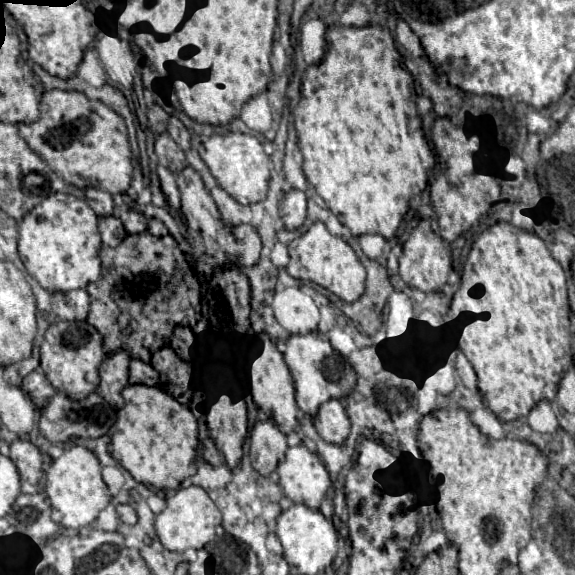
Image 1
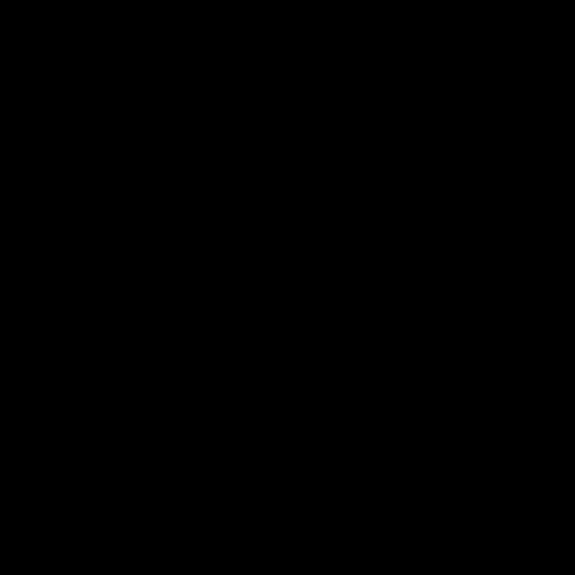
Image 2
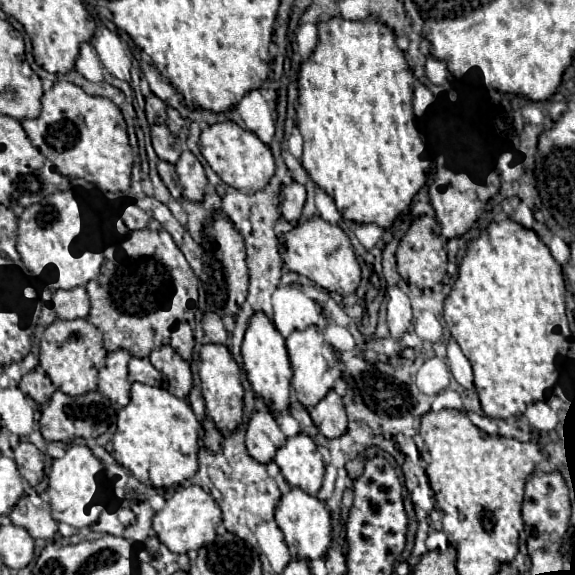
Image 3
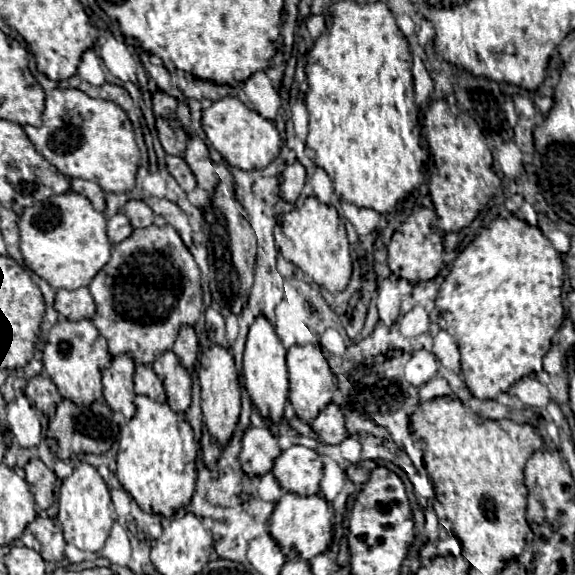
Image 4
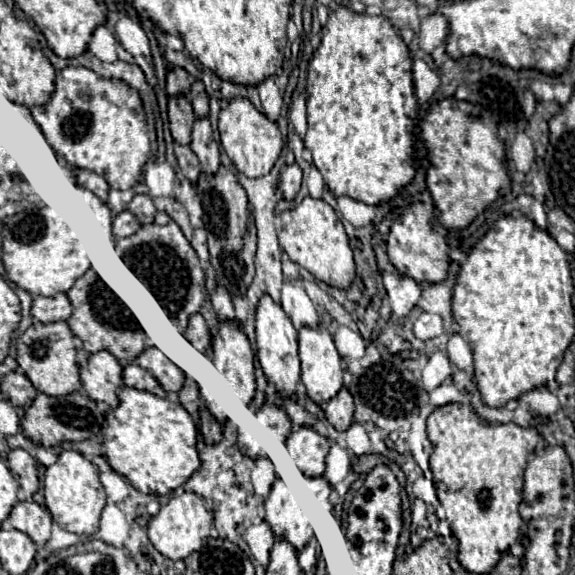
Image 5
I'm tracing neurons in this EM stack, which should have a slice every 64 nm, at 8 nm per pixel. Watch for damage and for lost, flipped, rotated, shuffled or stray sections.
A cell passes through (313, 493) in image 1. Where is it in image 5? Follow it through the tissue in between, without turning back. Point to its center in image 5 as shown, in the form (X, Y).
(307, 451)

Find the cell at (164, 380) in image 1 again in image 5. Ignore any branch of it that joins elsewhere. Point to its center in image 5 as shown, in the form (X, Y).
(169, 373)

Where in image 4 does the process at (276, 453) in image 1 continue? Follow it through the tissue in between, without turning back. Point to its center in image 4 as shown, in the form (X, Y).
(260, 454)

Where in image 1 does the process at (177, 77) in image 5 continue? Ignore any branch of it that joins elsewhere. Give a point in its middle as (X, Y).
(159, 119)

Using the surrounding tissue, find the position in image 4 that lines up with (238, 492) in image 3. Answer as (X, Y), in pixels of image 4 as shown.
(230, 516)

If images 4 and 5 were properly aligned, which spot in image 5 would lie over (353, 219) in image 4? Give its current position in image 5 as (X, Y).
(349, 216)

